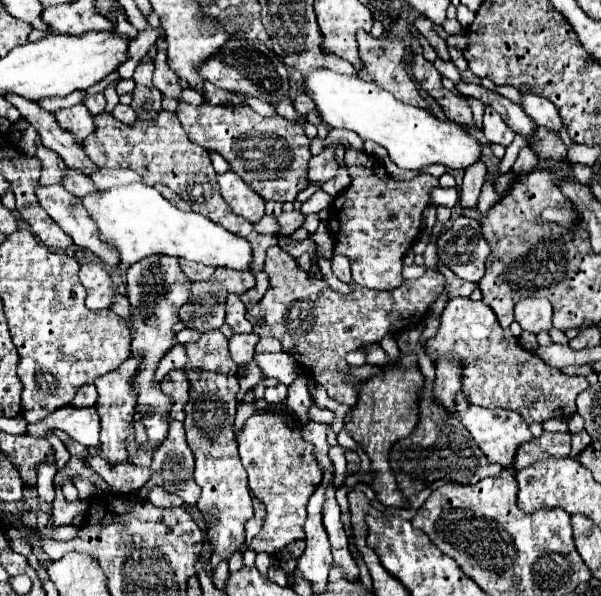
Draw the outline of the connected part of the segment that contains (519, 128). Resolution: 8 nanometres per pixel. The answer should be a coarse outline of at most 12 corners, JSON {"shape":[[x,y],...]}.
{"shape":[[460,82],[464,96],[492,106],[516,134],[532,136],[534,122],[518,104],[480,84]]}

